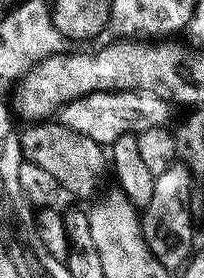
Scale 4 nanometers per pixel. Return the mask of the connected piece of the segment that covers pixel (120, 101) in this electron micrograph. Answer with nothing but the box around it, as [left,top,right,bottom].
[57,92,173,146]

